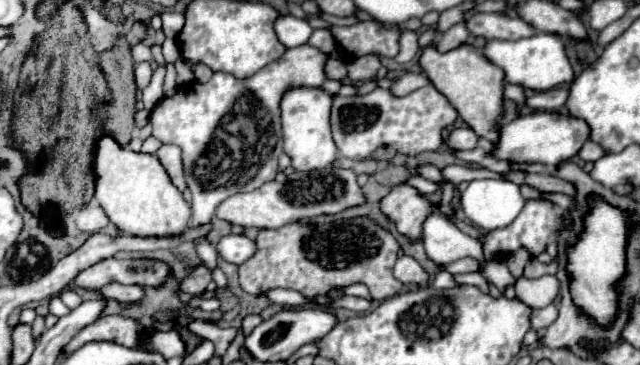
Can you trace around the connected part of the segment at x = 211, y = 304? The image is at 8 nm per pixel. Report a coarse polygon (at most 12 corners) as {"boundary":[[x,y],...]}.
{"boundary":[[194,297],[186,305],[212,312],[220,307],[215,297],[207,300]]}

